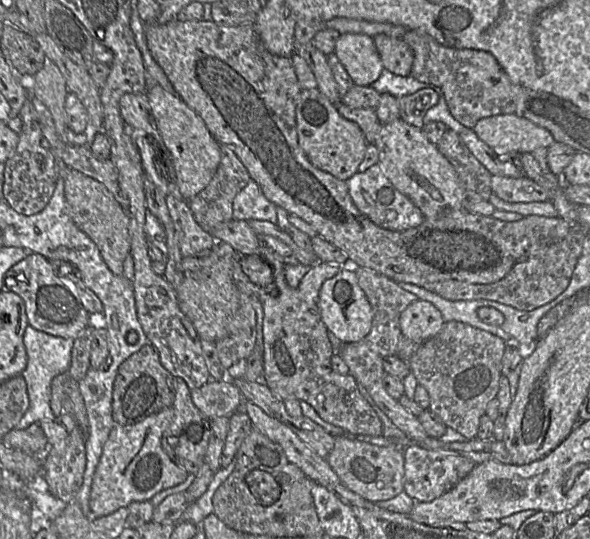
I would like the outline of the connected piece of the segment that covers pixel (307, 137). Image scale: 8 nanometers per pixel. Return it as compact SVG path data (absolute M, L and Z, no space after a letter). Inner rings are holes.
M318 88L301 90L298 95L296 129L300 147L316 168L344 181L358 172L368 142L360 127L341 116L337 106Z

